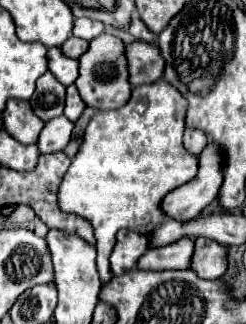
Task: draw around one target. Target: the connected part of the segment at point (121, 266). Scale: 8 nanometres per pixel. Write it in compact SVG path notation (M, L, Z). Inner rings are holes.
M119 230L117 234L117 244L111 254L111 270L113 274L125 274L131 270L137 260L147 252L149 244L143 234L131 232L131 230Z

